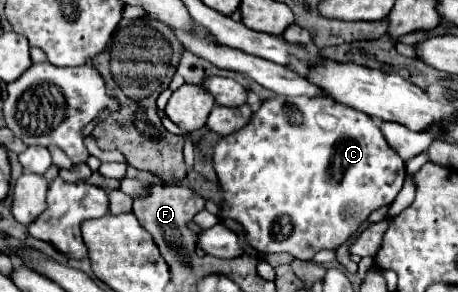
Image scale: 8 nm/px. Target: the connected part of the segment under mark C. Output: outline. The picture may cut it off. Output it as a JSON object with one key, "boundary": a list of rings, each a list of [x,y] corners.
{"boundary":[[[275,96],[275,98],[265,100],[263,106],[251,116],[251,122],[245,128],[229,134],[217,142],[215,152],[213,152],[213,166],[219,176],[219,182],[223,188],[223,198],[225,198],[225,204],[221,208],[221,216],[241,222],[247,232],[245,238],[247,238],[249,246],[253,246],[255,250],[259,250],[259,252],[289,252],[293,258],[299,258],[299,260],[311,260],[319,250],[325,250],[325,248],[337,250],[337,246],[341,246],[351,234],[355,234],[359,230],[361,222],[367,220],[373,210],[381,208],[383,204],[391,204],[395,200],[397,192],[403,186],[403,178],[407,174],[405,162],[389,148],[389,144],[385,142],[385,138],[377,126],[377,120],[359,112],[359,110],[341,106],[339,102],[331,100],[329,96],[313,96],[313,98],[309,98],[309,96]]]}

